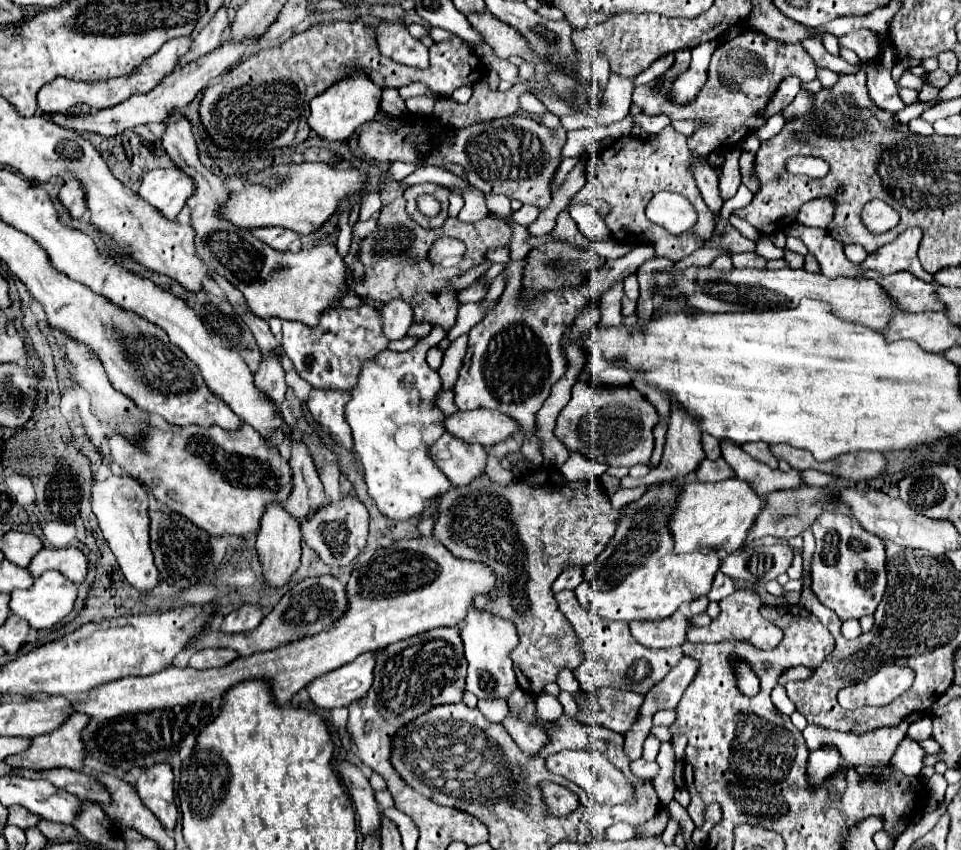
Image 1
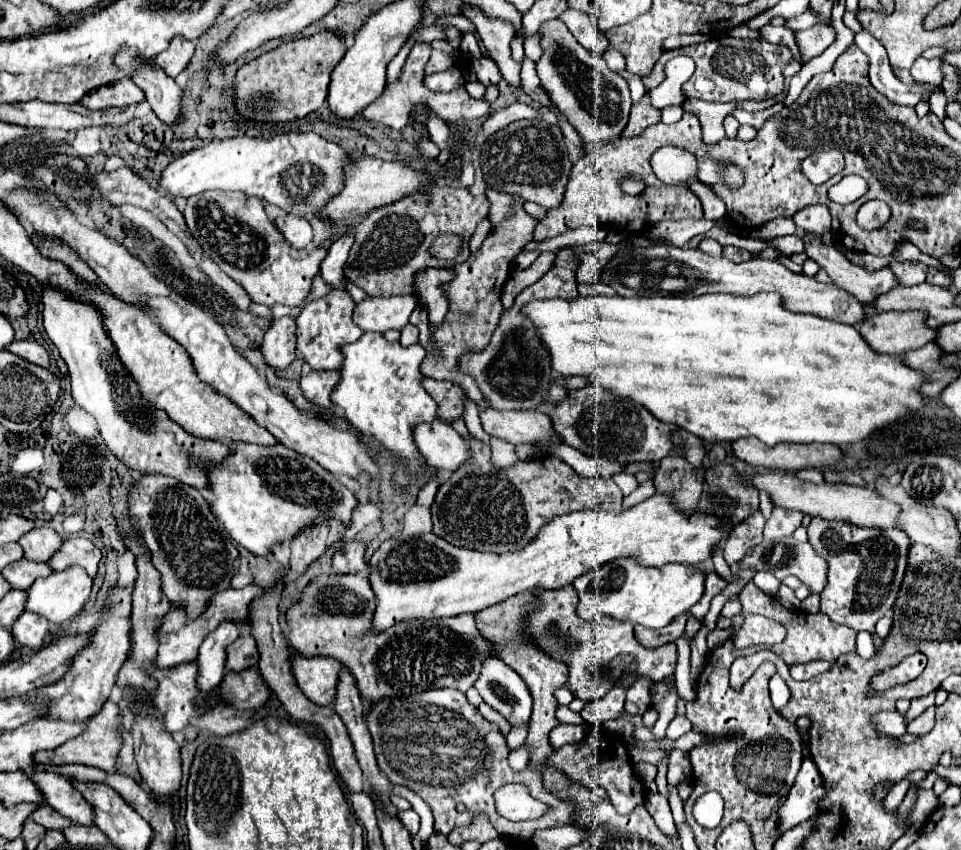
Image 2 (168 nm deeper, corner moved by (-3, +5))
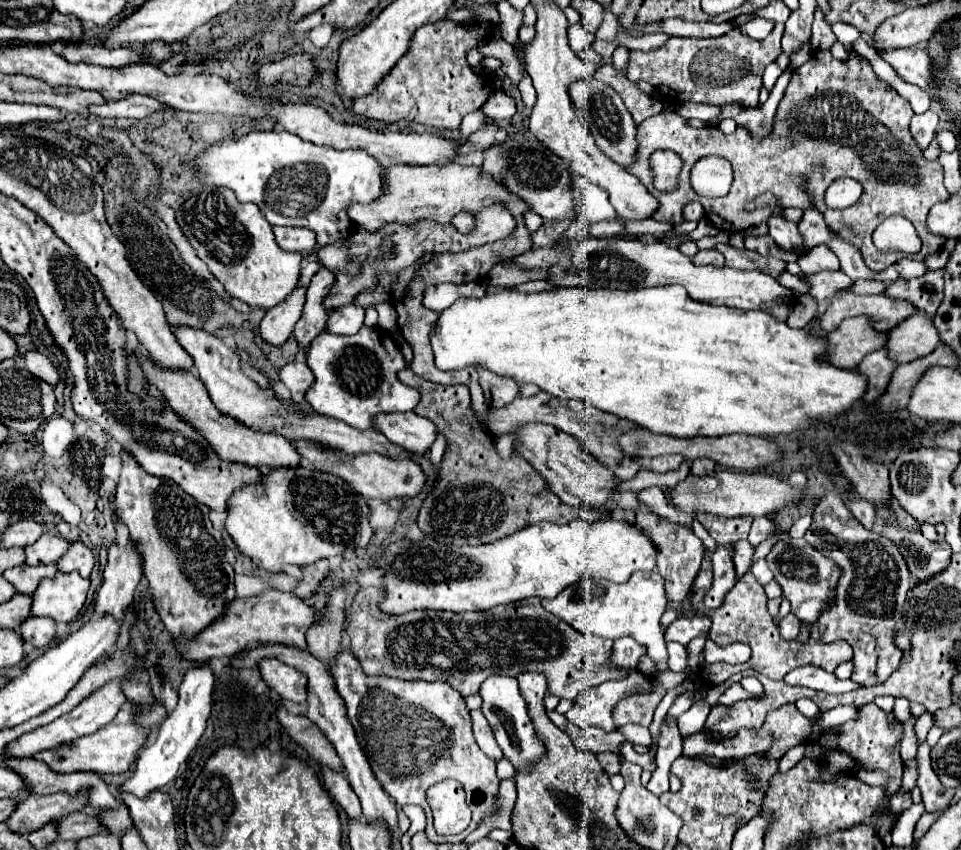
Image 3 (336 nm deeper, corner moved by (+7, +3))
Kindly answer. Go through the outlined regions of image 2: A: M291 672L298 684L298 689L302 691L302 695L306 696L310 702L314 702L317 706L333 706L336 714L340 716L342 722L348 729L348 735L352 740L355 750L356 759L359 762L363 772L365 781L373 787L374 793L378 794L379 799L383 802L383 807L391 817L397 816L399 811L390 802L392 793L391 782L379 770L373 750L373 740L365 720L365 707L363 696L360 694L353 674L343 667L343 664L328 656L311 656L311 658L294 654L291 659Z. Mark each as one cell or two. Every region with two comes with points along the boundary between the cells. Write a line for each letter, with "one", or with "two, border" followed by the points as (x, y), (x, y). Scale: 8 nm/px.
A: two, border (343, 668), (338, 673), (332, 705)

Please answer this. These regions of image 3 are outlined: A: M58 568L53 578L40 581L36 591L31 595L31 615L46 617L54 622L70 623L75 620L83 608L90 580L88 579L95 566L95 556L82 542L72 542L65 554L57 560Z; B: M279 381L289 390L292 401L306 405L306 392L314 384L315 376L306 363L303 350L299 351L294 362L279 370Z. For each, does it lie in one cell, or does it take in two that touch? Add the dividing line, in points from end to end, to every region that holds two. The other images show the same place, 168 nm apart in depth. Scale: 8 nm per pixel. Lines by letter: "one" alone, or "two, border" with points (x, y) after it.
A: two, border (59, 571), (77, 571), (87, 579)
B: one

